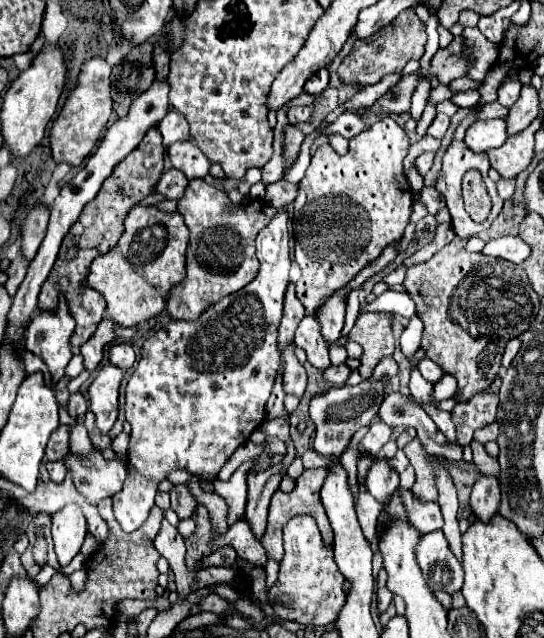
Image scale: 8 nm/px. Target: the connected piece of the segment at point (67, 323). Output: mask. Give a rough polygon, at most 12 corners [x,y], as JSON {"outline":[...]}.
{"outline":[[64,299],[38,313],[26,349],[48,365],[52,383],[72,359],[76,321]]}

